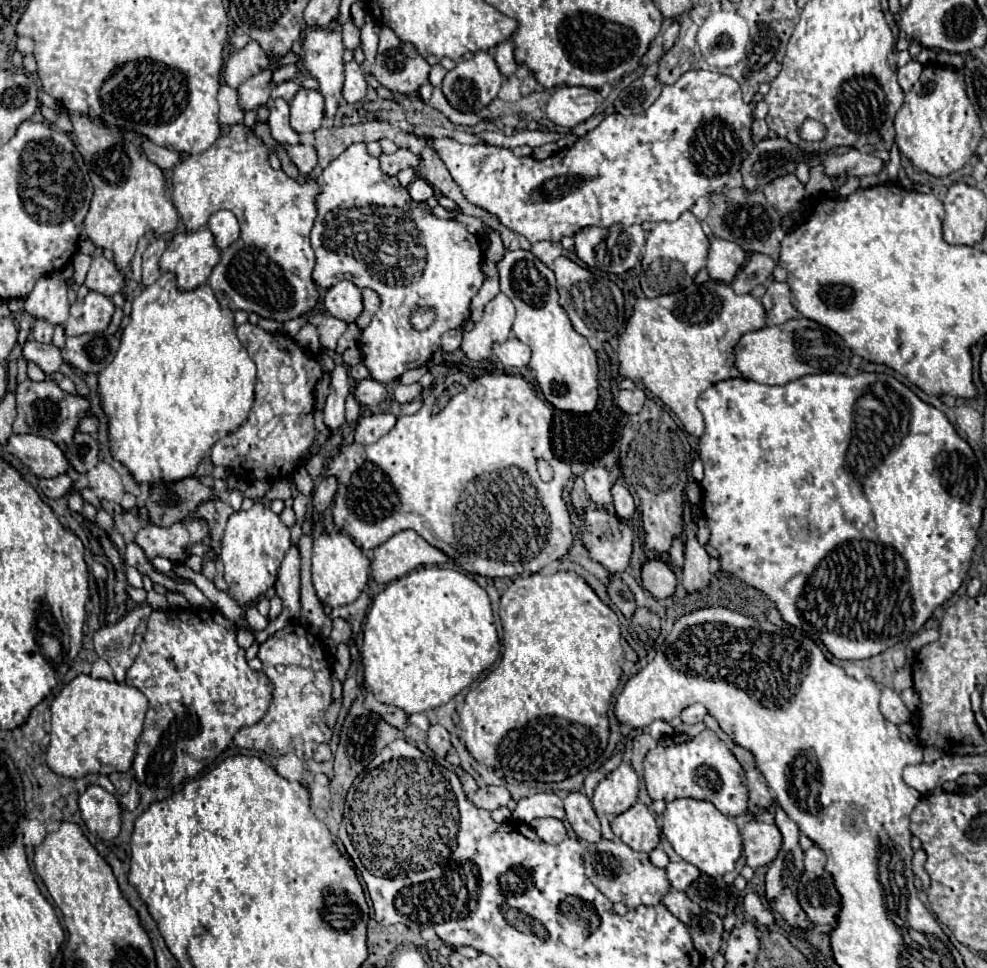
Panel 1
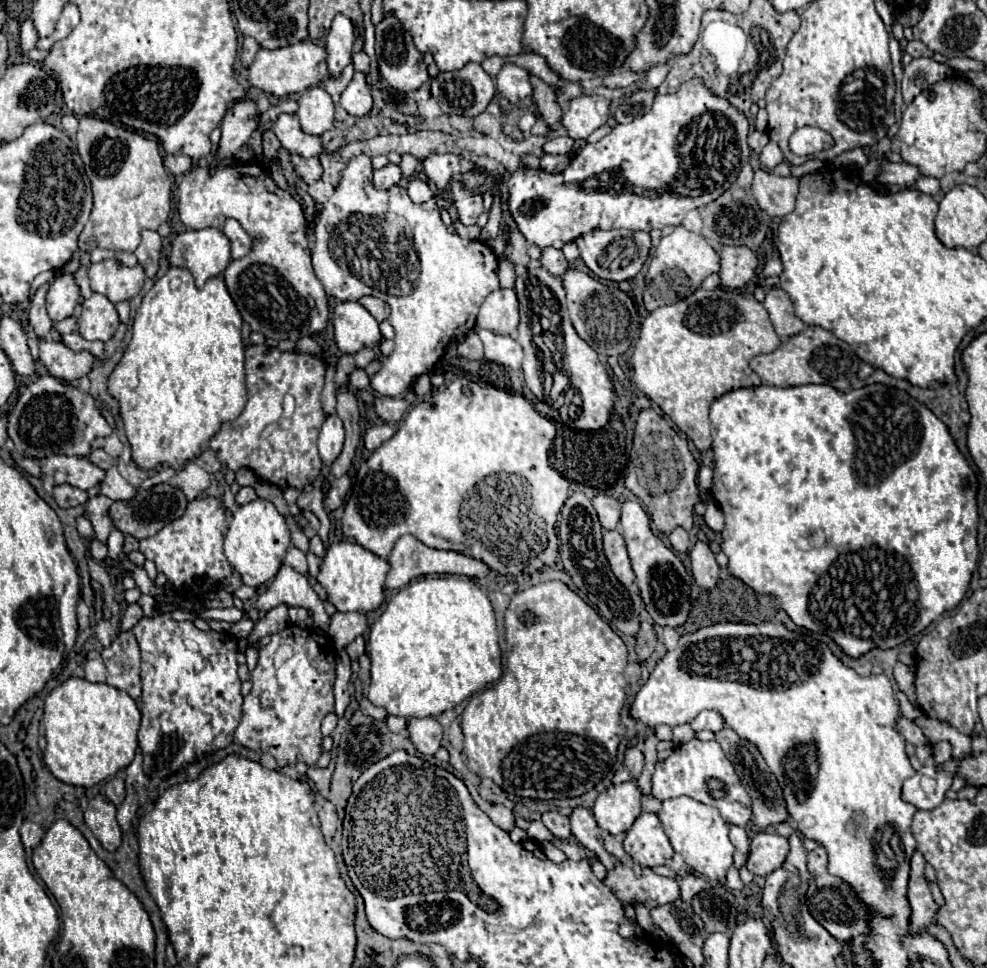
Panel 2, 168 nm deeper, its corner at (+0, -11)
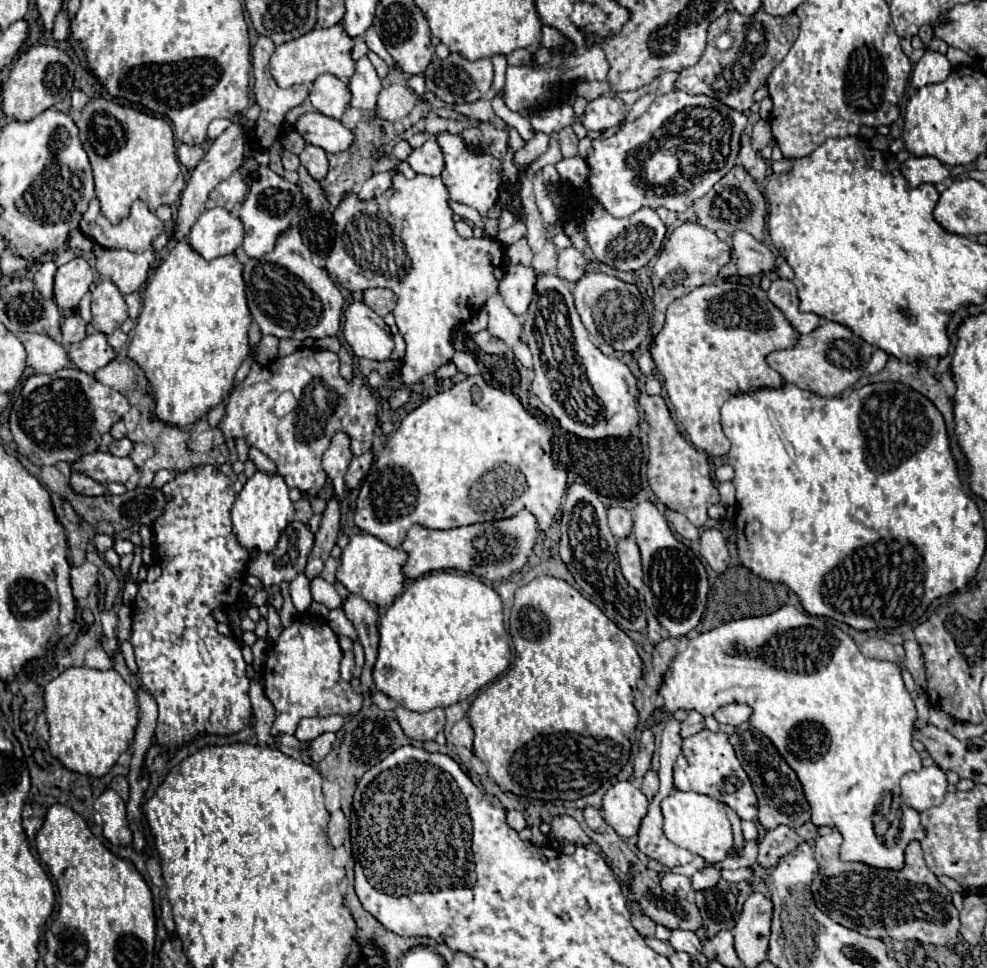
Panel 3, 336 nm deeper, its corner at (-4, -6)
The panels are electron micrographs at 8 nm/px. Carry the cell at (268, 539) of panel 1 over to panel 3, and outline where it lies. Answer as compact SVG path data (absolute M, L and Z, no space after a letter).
M256 471L238 493L234 507L232 507L232 523L234 533L246 549L260 549L260 551L272 551L280 539L280 533L284 527L294 519L294 503L290 501L290 487L286 485L284 477L280 473L266 473Z

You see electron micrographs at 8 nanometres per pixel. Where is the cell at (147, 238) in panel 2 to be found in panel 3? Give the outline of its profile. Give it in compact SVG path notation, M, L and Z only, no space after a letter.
M92 197L88 211L86 211L86 213L82 215L82 219L80 219L80 229L82 229L82 233L84 233L86 237L90 237L92 241L96 241L98 245L102 245L102 247L106 247L106 249L128 249L128 251L140 253L140 251L146 251L146 249L152 245L152 241L154 241L160 233L164 233L164 223L146 207L144 201L138 199L138 201L132 205L132 209L130 209L128 219L122 219L120 223L112 225L112 223L102 215L98 199Z

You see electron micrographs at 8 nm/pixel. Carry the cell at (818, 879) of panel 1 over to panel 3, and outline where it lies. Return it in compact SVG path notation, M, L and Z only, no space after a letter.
M832 831L816 839L816 861L820 865L818 881L812 883L816 907L836 923L854 929L866 937L918 941L936 947L954 947L960 943L958 909L952 905L952 893L928 869L918 841L908 843L904 851L904 867L900 871L884 871L866 863L840 861L838 849L842 835Z

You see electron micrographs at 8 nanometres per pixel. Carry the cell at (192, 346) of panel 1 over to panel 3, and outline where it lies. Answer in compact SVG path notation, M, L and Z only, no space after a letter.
M182 239L150 279L128 355L150 379L150 389L156 399L154 417L186 427L204 417L234 389L234 375L250 351L248 327L252 323L242 269L244 265L234 257L234 253L206 261L188 245L186 239Z

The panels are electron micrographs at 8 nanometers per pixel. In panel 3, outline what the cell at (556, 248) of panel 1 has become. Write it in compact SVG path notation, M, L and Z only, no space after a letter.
M570 247L558 253L558 277L576 283L580 275L586 273L586 267L588 267L588 259L582 251Z

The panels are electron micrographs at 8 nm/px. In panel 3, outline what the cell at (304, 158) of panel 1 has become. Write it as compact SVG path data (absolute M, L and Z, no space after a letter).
M306 145L304 151L300 153L300 163L308 169L308 173L314 177L314 179L324 179L324 175L328 173L328 159L326 159L326 153L322 147L316 147L316 145Z

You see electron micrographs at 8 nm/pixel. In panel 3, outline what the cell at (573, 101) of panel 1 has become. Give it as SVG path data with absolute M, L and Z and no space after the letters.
M600 97L586 105L586 117L582 125L588 131L606 131L624 123L628 107L618 97Z

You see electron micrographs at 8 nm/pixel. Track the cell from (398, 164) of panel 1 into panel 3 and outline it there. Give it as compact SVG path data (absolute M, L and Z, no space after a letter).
M376 173L376 175L372 175L368 181L364 181L364 185L358 189L356 197L358 197L360 201L374 199L374 197L382 195L390 185L392 185L392 175L390 175L390 173Z

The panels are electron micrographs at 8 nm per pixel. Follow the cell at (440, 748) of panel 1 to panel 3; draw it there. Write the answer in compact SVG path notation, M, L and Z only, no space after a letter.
M396 707L396 719L400 723L400 727L404 729L404 733L410 739L418 739L418 741L430 741L436 737L438 731L444 729L444 711L442 709L432 709L426 713L414 713L408 711L404 707Z

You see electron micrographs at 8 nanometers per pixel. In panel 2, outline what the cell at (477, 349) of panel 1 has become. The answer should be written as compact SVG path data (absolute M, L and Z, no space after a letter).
M514 290L492 292L482 304L476 324L500 336L512 336L518 328L518 300Z

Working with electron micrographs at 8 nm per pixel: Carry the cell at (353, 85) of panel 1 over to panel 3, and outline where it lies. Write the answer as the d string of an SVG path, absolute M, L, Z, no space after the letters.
M368 57L358 59L356 73L350 77L350 91L352 91L352 101L350 105L356 109L374 109L376 107L376 95L380 93L382 83L380 77L376 75L374 65L370 63Z

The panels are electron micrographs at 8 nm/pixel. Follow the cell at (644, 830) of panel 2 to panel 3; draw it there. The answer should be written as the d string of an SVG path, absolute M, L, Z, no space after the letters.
M658 793L658 797L652 799L648 815L642 819L640 825L640 833L638 833L638 849L648 855L654 861L660 861L666 867L678 867L678 865L686 865L694 859L694 855L678 845L674 845L672 841L666 839L664 831L662 831L662 811L660 811L660 799L662 795Z

